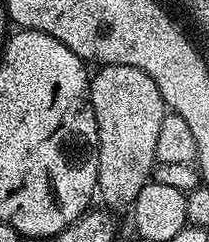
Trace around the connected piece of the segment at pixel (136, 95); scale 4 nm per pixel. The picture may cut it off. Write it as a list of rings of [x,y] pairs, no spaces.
[[[104,64],[96,72],[99,73],[96,76],[94,73],[89,80],[89,95],[99,139],[97,196],[108,209],[127,210],[152,179],[157,163],[157,137],[169,109],[163,103],[161,90],[157,90],[157,82],[145,70],[124,64]]]

